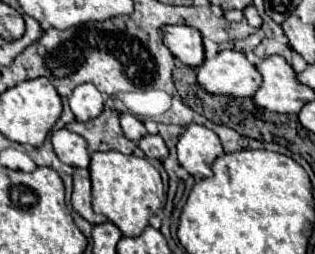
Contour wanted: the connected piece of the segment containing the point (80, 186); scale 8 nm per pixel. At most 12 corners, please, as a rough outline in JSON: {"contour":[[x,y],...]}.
{"contour":[[87,169],[73,173],[73,211],[89,223],[105,223],[91,207]]}

